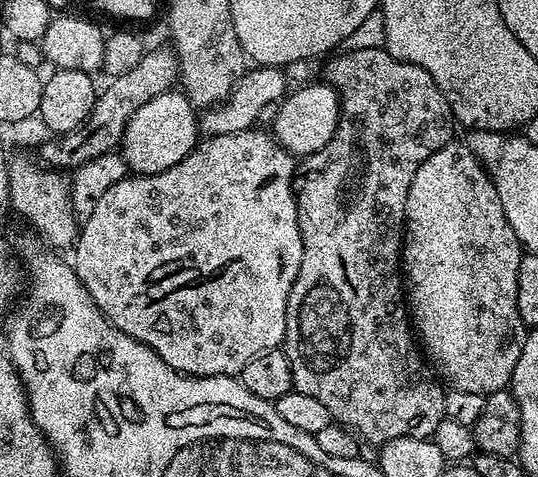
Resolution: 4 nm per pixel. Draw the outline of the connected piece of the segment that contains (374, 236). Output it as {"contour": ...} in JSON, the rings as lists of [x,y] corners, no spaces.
{"contour":[[[384,47],[341,50],[333,58],[334,60],[325,68],[324,79],[337,91],[337,96],[341,100],[341,117],[331,142],[327,142],[327,146],[323,146],[323,150],[312,152],[311,155],[300,161],[299,175],[295,180],[299,234],[303,238],[303,262],[299,262],[299,274],[295,278],[295,282],[291,286],[291,294],[287,298],[287,326],[285,327],[283,351],[291,362],[294,389],[309,395],[310,398],[317,399],[318,402],[323,402],[323,406],[327,406],[334,421],[348,428],[358,437],[364,438],[366,441],[369,439],[375,446],[382,446],[391,439],[404,436],[417,439],[429,438],[432,437],[439,424],[446,420],[446,389],[443,387],[442,381],[435,375],[434,369],[427,363],[426,357],[419,351],[418,345],[415,343],[415,332],[411,327],[410,317],[407,315],[407,300],[403,295],[403,229],[407,190],[411,186],[411,178],[415,178],[415,170],[419,170],[419,166],[423,166],[423,162],[427,162],[427,158],[431,154],[435,154],[435,150],[439,150],[454,139],[453,111],[449,109],[447,98],[439,90],[435,78],[431,78],[431,74],[427,74],[427,70],[423,70],[423,66],[415,66],[411,62],[391,58],[391,54],[385,51]]]}

